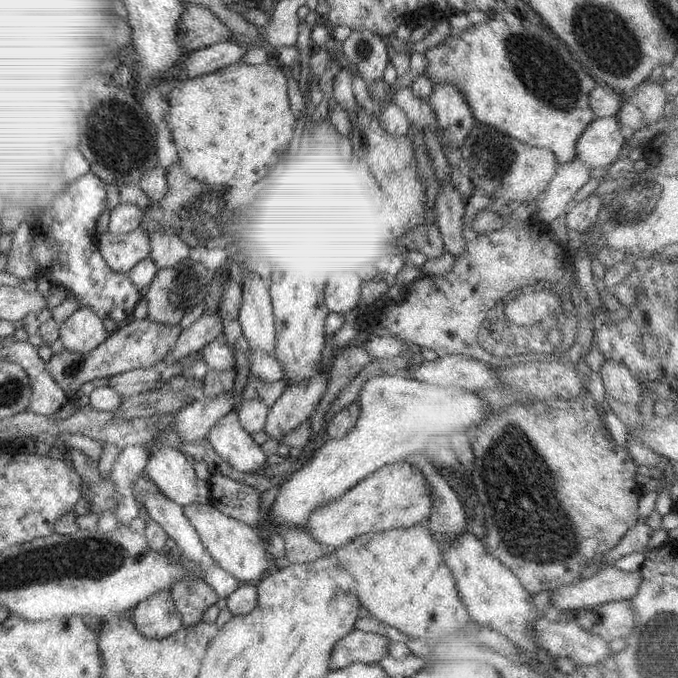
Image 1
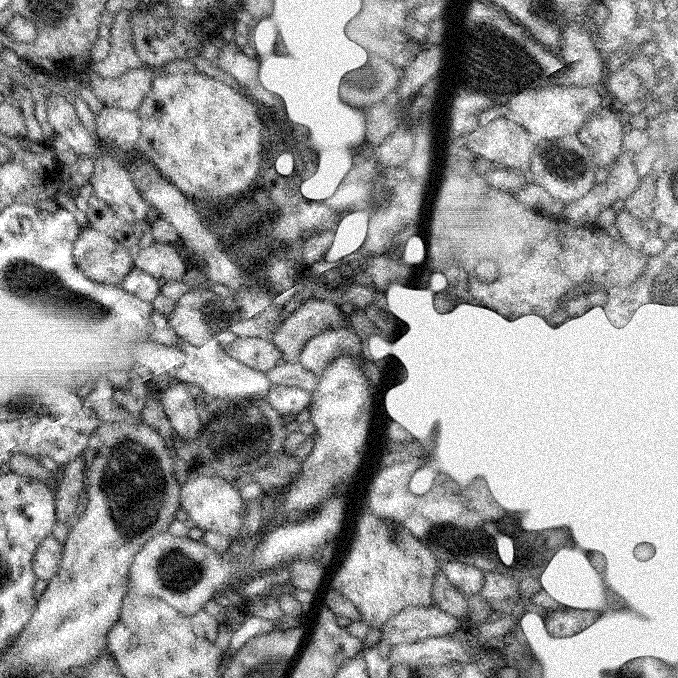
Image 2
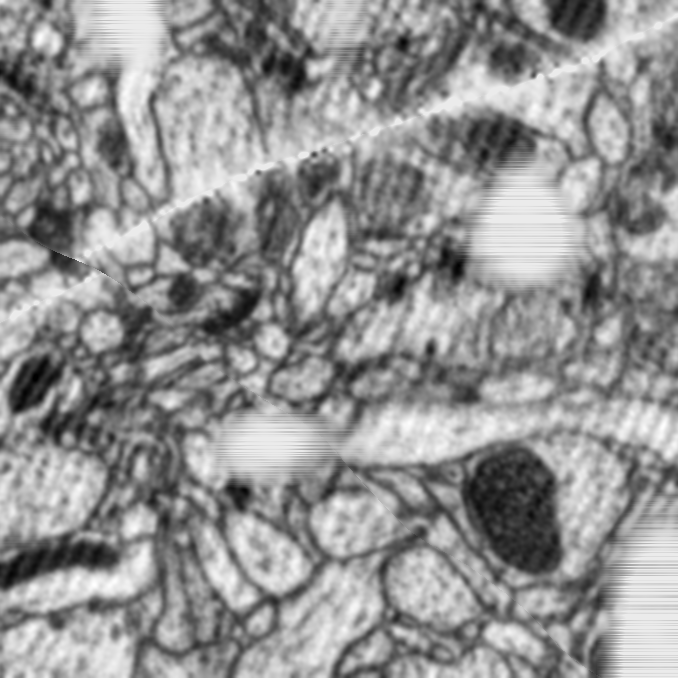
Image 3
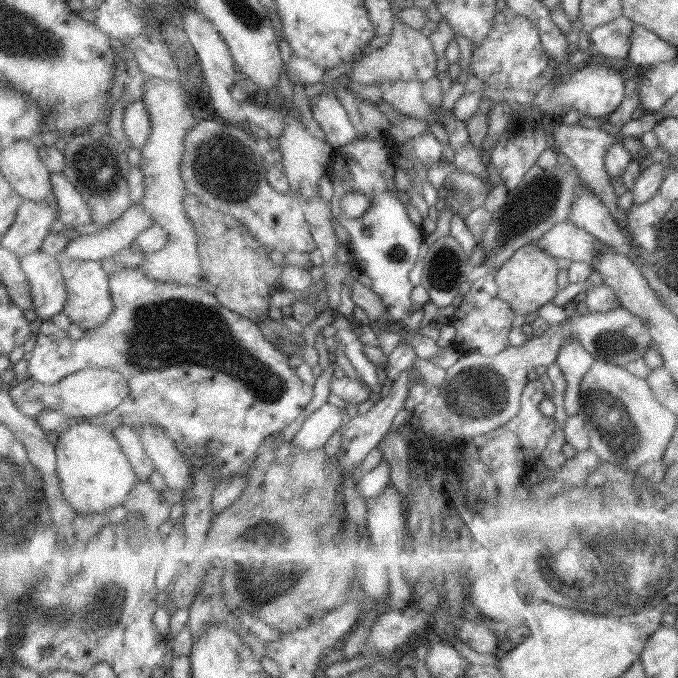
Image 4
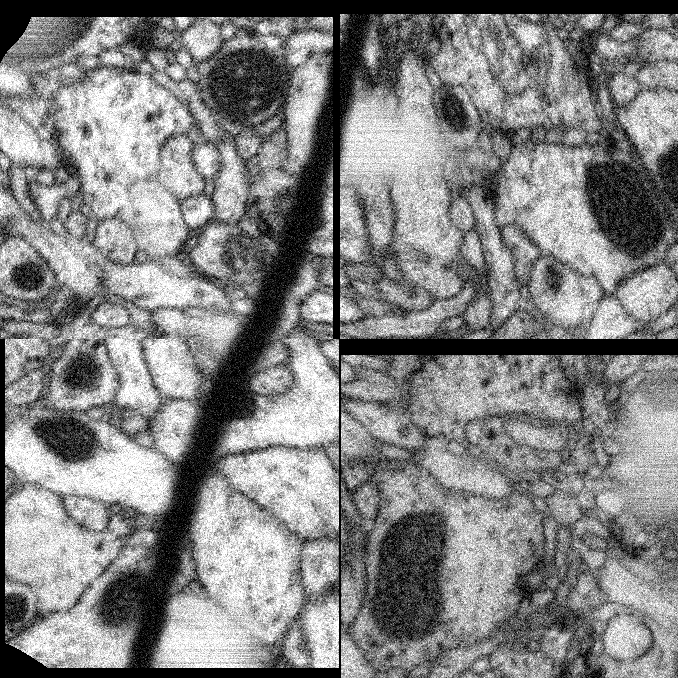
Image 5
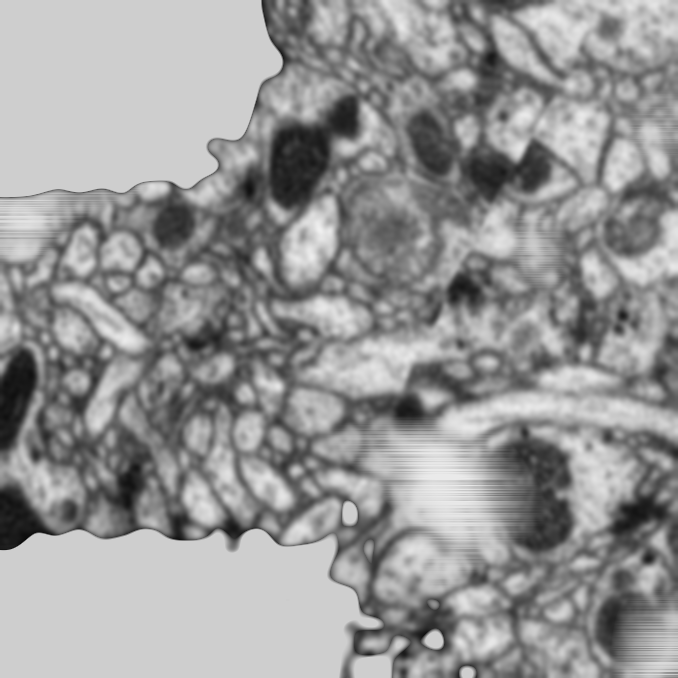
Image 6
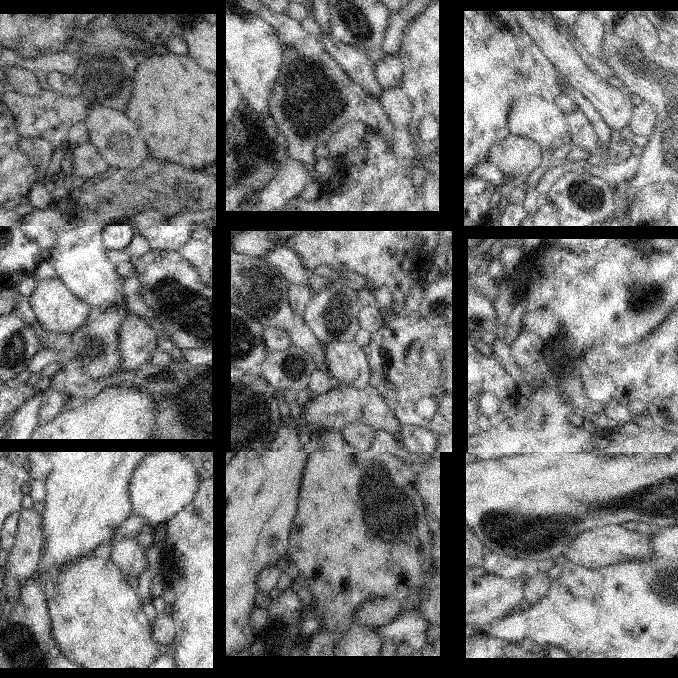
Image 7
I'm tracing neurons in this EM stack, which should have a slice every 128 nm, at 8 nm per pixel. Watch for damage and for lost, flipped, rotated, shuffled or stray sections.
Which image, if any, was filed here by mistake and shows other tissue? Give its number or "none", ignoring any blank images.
4

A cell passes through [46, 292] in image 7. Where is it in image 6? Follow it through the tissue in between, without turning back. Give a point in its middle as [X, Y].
[72, 333]

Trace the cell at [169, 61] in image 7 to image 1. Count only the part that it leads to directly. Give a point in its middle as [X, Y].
[237, 135]

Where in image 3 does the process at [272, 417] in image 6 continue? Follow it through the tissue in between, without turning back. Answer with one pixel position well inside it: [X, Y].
[272, 342]

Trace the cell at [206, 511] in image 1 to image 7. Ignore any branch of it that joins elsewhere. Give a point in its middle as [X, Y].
[162, 488]

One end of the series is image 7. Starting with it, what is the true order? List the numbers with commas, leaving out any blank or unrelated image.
7, 2, 5, 1, 3, 6

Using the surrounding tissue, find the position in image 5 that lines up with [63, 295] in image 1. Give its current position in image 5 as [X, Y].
[109, 187]

